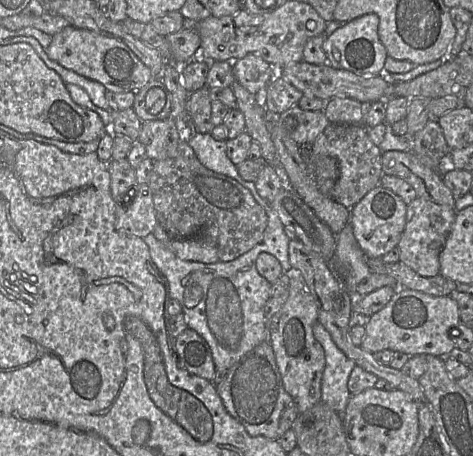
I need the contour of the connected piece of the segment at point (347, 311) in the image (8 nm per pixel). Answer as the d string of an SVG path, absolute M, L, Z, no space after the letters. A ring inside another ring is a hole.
M290 240L288 244L288 257L292 266L291 269L298 271L303 277L311 295L314 298L318 322L328 331L336 346L352 361L369 373L377 376L378 379L387 381L393 389L400 390L409 395L417 405L425 405L427 399L419 384L419 381L403 374L401 370L393 369L378 363L373 354L354 345L348 336L349 321L352 315L350 297L343 289L341 278L328 266L328 263L317 253L308 249L300 240Z

